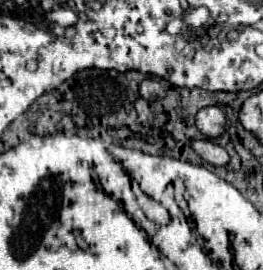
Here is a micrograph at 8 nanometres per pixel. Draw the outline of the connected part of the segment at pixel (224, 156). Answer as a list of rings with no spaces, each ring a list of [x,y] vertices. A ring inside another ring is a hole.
[[[194,141],[192,143],[192,147],[194,147],[194,151],[206,161],[206,163],[210,163],[210,165],[226,165],[228,163],[228,153],[226,153],[226,149],[222,149],[218,143],[214,143],[214,141]]]

